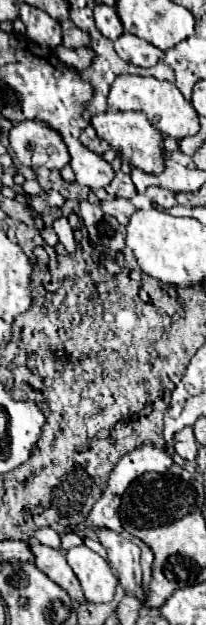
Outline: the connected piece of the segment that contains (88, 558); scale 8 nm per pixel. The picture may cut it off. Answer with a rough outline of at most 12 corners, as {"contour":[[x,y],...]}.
{"contour":[[85,544],[65,552],[87,602],[111,602],[117,578]]}

